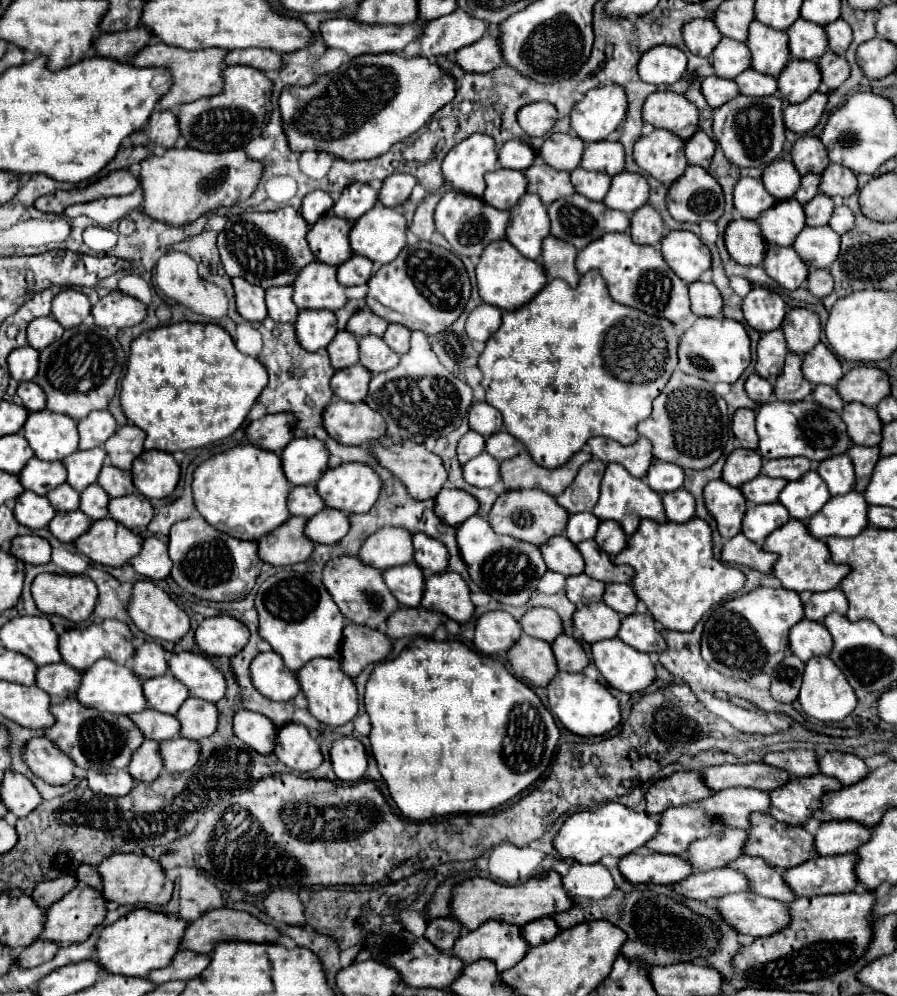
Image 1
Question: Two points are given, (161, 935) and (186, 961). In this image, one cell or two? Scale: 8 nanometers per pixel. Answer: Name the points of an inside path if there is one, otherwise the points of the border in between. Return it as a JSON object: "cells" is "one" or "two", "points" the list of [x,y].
{"cells":"two","points":[[148,977],[153,971],[169,966],[172,963],[173,957],[176,956],[176,954],[180,952],[182,948]]}

